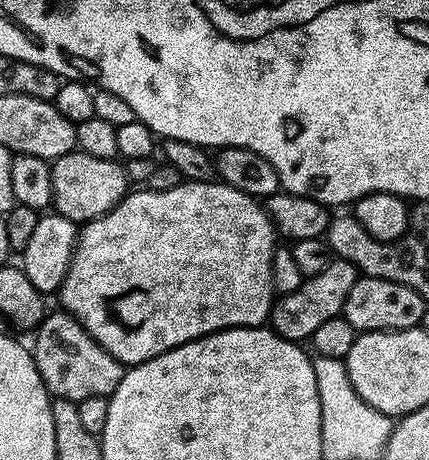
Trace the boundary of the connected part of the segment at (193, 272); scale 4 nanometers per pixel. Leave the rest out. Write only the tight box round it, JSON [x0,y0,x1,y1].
[65,179,277,363]

